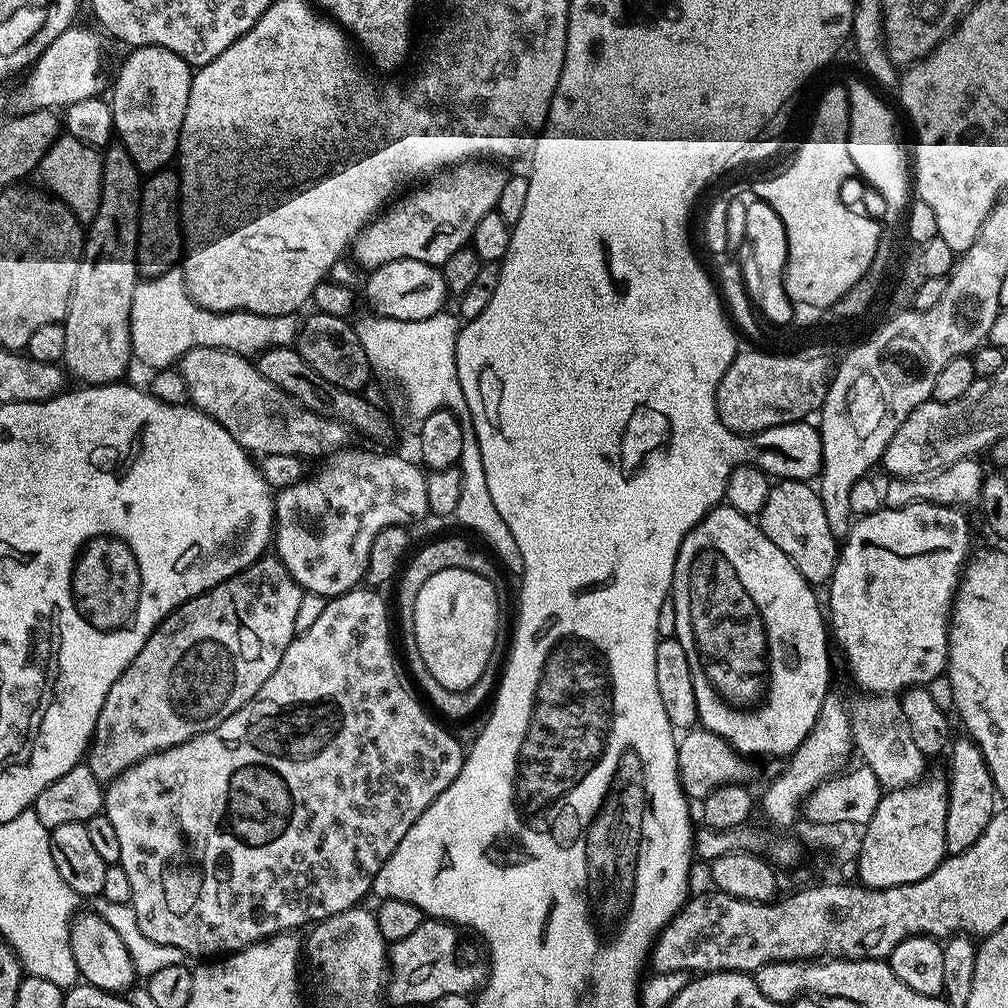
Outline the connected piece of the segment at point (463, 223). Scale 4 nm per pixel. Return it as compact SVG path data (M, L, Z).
M469 158L431 177L423 186L413 187L409 196L401 195L356 235L350 256L364 270L381 268L386 262L399 260L444 265L450 254L471 241L474 226L494 211L498 194L502 194L502 186L506 186L510 179L509 173L504 173L499 167L503 168L499 163L484 158Z

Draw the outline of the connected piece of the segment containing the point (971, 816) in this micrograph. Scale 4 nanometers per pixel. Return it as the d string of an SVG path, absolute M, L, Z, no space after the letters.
M970 738L964 740L953 739L948 760L952 765L946 771L948 781L948 809L946 810L946 849L955 854L965 852L986 830L990 818L997 811L998 793L996 785L992 783L992 775L984 761L980 747Z

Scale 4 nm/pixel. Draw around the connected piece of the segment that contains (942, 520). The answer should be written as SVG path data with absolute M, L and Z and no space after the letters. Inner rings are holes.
M913 502L901 508L881 506L874 514L859 517L843 541L836 557L836 569L832 571L830 587L827 589L829 592L826 612L830 617L830 632L834 637L835 647L837 644L844 651L844 660L848 663L849 674L856 679L857 686L865 693L900 694L910 688L926 686L932 679L945 675L948 666L948 626L952 619L952 602L956 597L956 588L960 585L965 563L970 556L968 543L972 540L968 520L960 512L963 511L959 507L950 504L927 502Z

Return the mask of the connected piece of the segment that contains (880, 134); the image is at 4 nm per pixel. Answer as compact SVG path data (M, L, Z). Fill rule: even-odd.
M860 80L847 81L846 87L851 108L847 150L856 172L868 180L884 202L883 223L895 225L896 221L903 219L912 196L909 155L907 158L906 150L896 134L894 116L889 108Z

